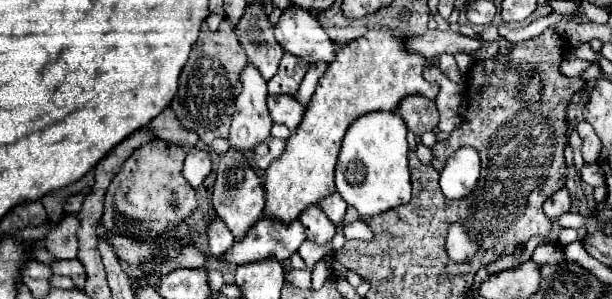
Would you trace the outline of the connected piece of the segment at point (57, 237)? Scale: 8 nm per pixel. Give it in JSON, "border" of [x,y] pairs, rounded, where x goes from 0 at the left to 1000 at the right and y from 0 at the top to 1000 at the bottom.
{"border":[[[111,716],[101,749],[92,756],[92,769],[85,769],[75,803],[72,823],[75,836],[92,863],[92,870],[108,870],[108,863],[124,863],[127,843],[127,796],[124,796],[124,769],[127,769],[127,729]]]}

